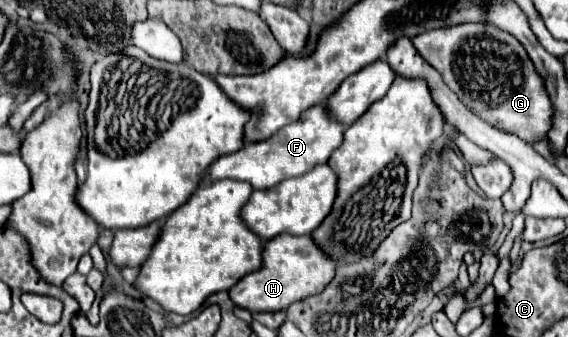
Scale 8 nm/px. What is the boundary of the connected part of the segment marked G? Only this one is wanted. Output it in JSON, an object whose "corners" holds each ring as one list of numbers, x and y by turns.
{"corners":[[458,24,450,28,438,28,424,34,418,34,412,38,418,54,436,70,440,70,444,84,482,120,486,120,492,126,498,126,500,130,508,130,508,134,516,134,528,144,536,144,540,140,546,140,546,134,552,126,552,104,548,98,548,92,544,90,544,80,534,70,532,60,524,52,522,44,508,32,490,26,490,24]]}

